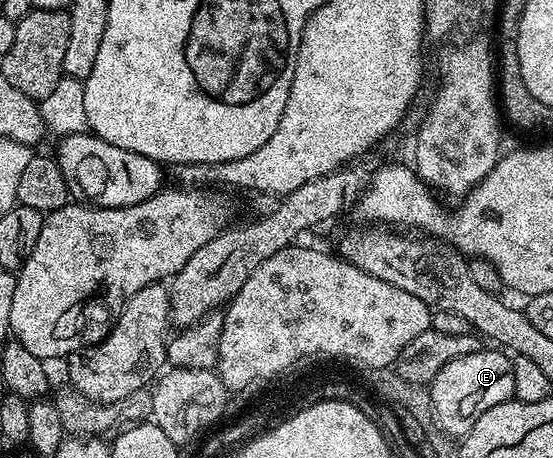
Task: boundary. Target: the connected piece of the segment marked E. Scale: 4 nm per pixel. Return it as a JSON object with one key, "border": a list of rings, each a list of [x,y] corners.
{"border":[[[481,350],[466,354],[466,358],[454,358],[454,362],[446,362],[446,366],[438,370],[430,385],[430,412],[439,431],[453,438],[463,437],[472,428],[472,423],[490,410],[490,406],[513,399],[512,360],[503,351],[492,351],[496,352]]]}

